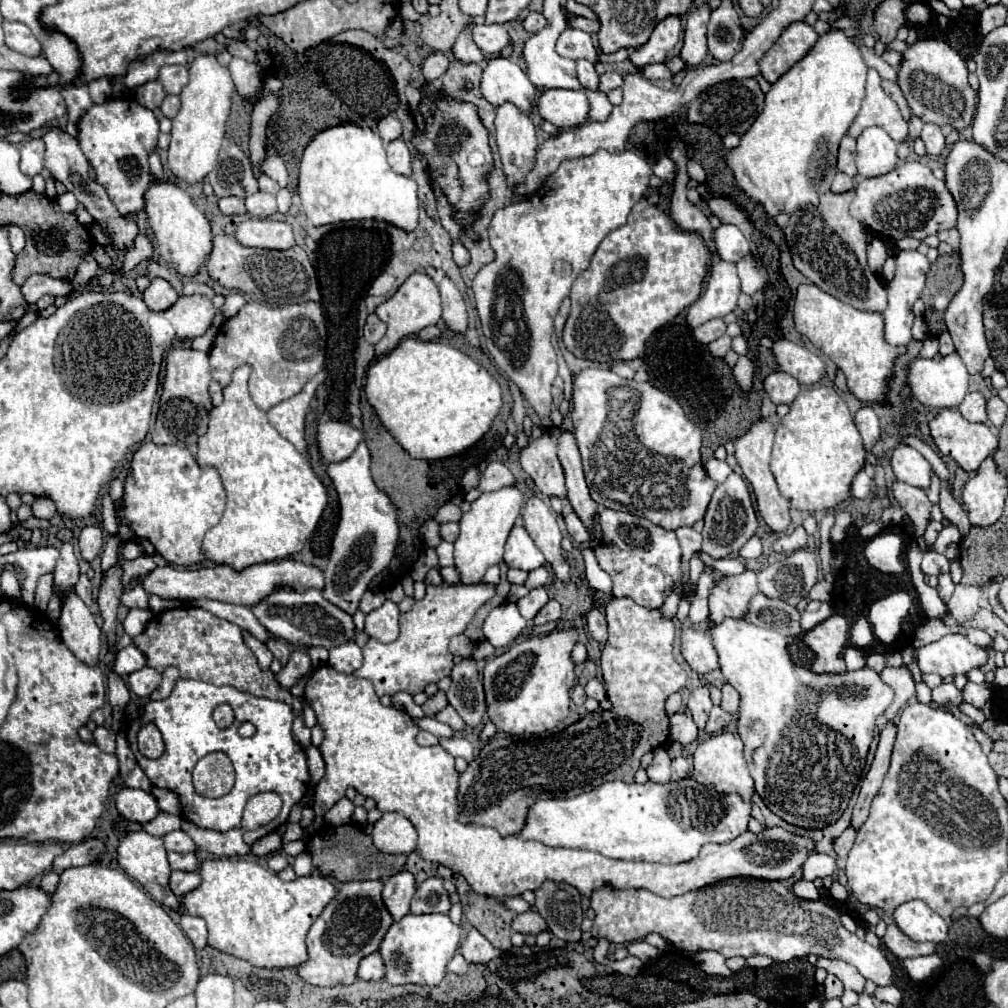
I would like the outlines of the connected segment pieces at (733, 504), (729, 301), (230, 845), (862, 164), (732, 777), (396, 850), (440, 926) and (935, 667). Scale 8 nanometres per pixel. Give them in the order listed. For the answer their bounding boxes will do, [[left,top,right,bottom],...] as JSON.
[[701,474,757,558],[687,262,741,328],[181,820,251,858],[855,126,897,178],[693,730,755,800],[373,812,417,854],[381,914,461,986],[917,634,989,676]]

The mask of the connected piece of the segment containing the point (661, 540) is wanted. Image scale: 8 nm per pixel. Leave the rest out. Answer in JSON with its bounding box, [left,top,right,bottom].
[595,508,681,610]

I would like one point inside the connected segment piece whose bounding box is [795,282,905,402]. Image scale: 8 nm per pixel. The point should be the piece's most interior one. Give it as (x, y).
(854, 340)

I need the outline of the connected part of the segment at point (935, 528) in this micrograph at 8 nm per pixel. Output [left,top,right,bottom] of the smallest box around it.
[923,520,943,546]

